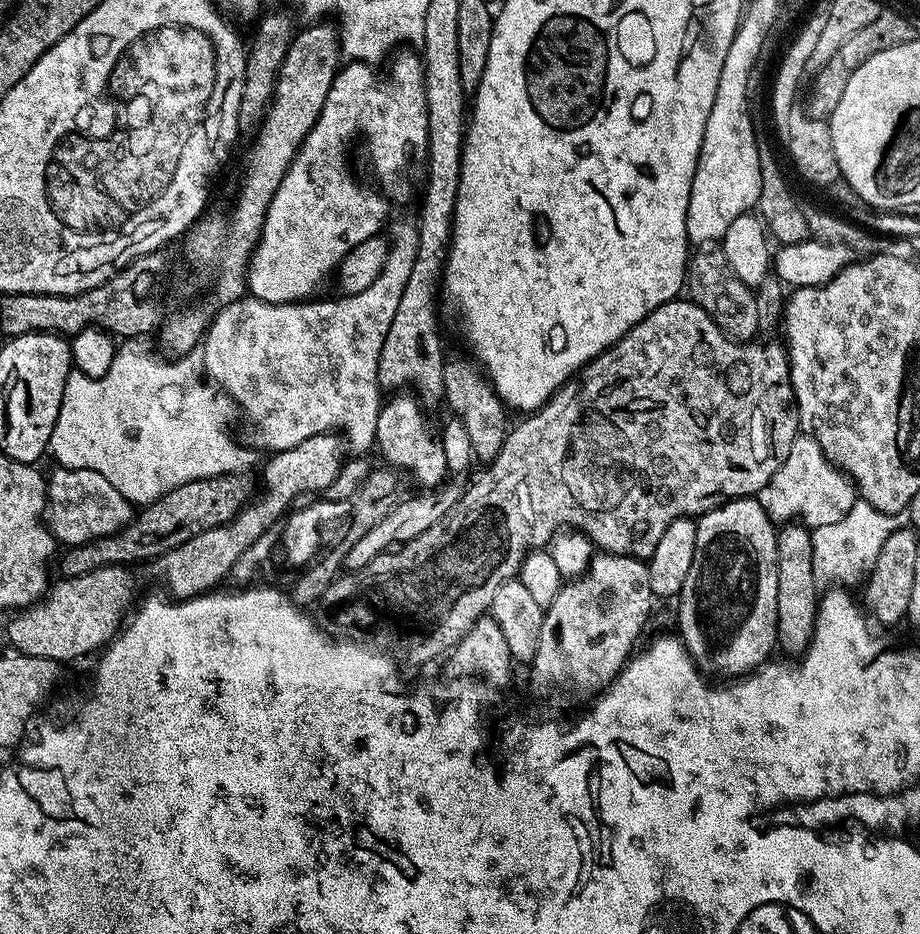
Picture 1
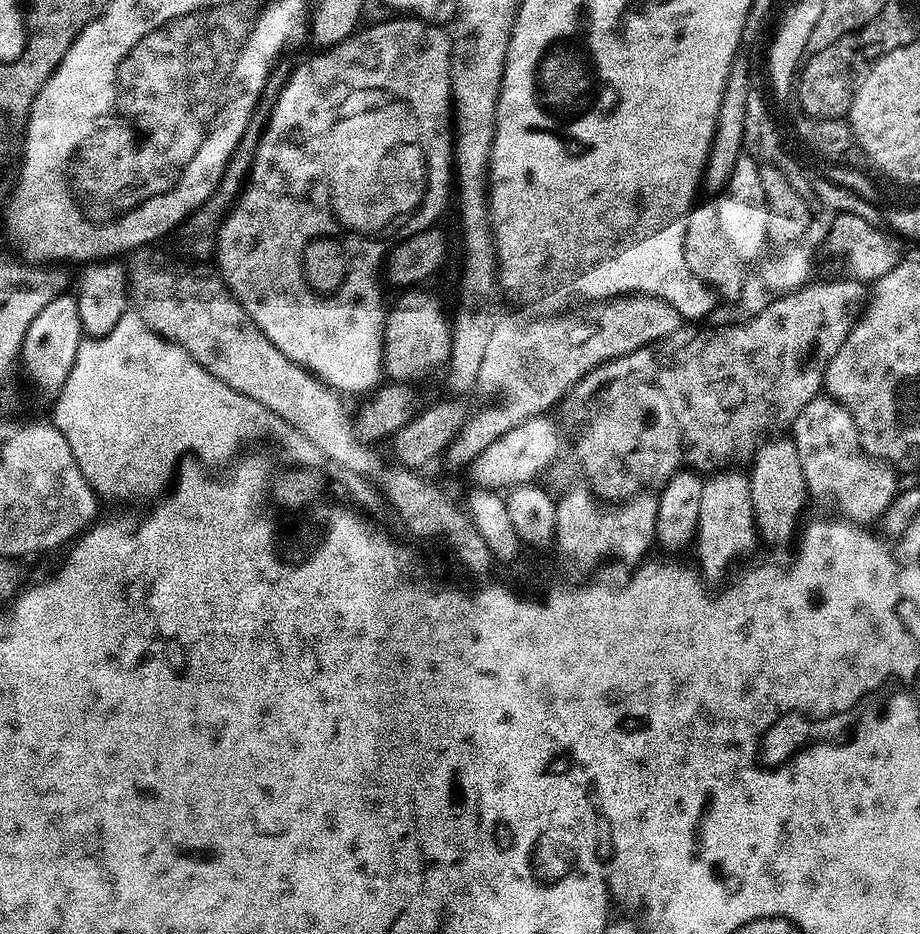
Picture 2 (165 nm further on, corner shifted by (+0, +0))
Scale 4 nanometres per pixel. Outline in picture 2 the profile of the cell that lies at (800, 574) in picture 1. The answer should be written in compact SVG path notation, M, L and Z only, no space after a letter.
M773 435L757 448L750 467L752 469L747 469L746 475L759 539L776 548L784 548L788 543L789 547L797 539L804 503L810 500L806 478L802 474L802 458L798 458L798 446L787 435Z

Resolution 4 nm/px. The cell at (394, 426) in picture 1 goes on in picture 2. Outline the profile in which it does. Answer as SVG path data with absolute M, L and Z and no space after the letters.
M420 286L399 293L396 301L391 301L384 318L384 370L383 375L392 382L413 382L428 376L431 372L441 371L452 355L452 324L450 316L444 313L440 300L432 292L423 292Z

